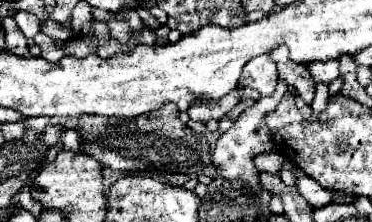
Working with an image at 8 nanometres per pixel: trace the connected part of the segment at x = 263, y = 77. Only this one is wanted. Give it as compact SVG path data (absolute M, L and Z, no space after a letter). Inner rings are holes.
M267 54L257 56L255 60L249 60L243 66L243 74L239 78L239 86L253 88L261 96L271 96L271 92L275 90L275 84L277 84L275 62Z

